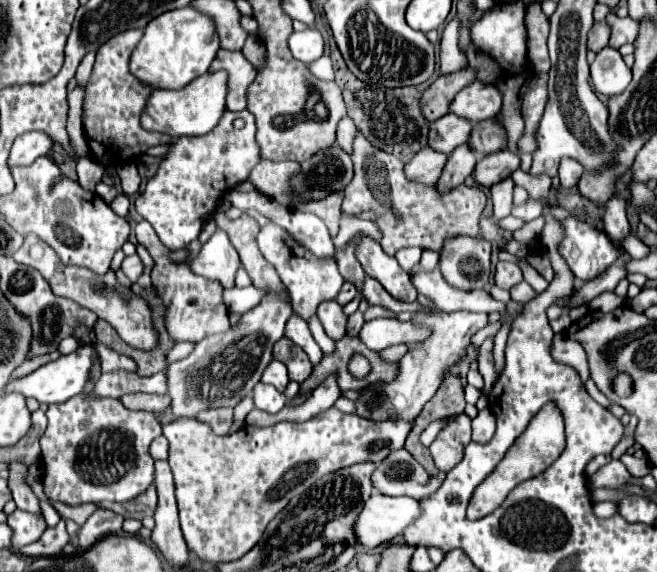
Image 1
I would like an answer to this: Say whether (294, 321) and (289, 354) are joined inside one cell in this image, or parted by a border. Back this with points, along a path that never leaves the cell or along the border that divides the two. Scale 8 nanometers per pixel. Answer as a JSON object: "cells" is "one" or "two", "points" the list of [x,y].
{"cells":"two","points":[[284,336],[304,350],[313,366]]}

